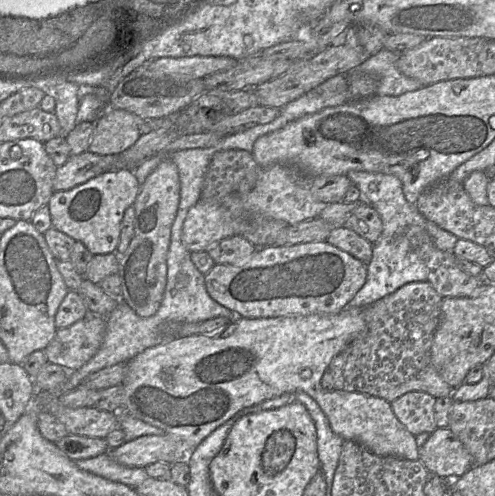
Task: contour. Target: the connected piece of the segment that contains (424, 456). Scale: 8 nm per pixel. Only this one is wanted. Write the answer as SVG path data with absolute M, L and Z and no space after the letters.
M437 428L422 447L418 458L430 473L455 480L473 467L471 455L448 428Z

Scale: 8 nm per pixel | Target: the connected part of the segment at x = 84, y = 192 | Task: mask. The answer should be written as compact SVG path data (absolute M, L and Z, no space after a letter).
M109 171L70 190L55 191L48 203L52 227L82 242L93 255L116 251L124 212L134 204L141 187L134 172Z

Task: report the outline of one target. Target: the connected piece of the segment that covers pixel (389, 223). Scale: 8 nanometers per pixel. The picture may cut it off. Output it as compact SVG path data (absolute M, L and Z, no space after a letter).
M350 171L347 176L356 186L365 200L379 214L383 231L379 240L373 244L372 259L367 265L367 279L363 287L349 302L350 307L367 307L372 303L393 294L406 284L426 282L428 268L414 251L408 239L408 229L411 226L420 226L429 234L434 245L441 251L452 252L458 238L441 229L435 223L426 220L417 210L415 204L410 204L404 197L401 181L393 176L382 173L365 171Z

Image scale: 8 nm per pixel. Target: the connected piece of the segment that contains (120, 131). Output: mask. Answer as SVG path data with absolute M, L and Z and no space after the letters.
M108 108L95 121L94 134L88 150L98 155L115 155L133 146L142 135L142 122L138 116L125 110Z

